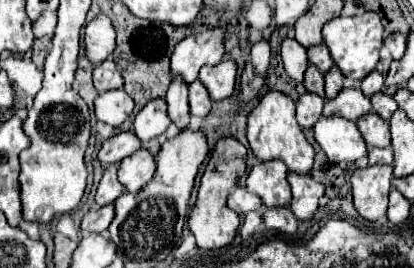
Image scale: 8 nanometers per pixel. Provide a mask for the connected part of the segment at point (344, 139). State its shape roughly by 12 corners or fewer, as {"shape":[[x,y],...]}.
{"shape":[[322,116],[314,138],[332,164],[366,156],[356,126]]}

